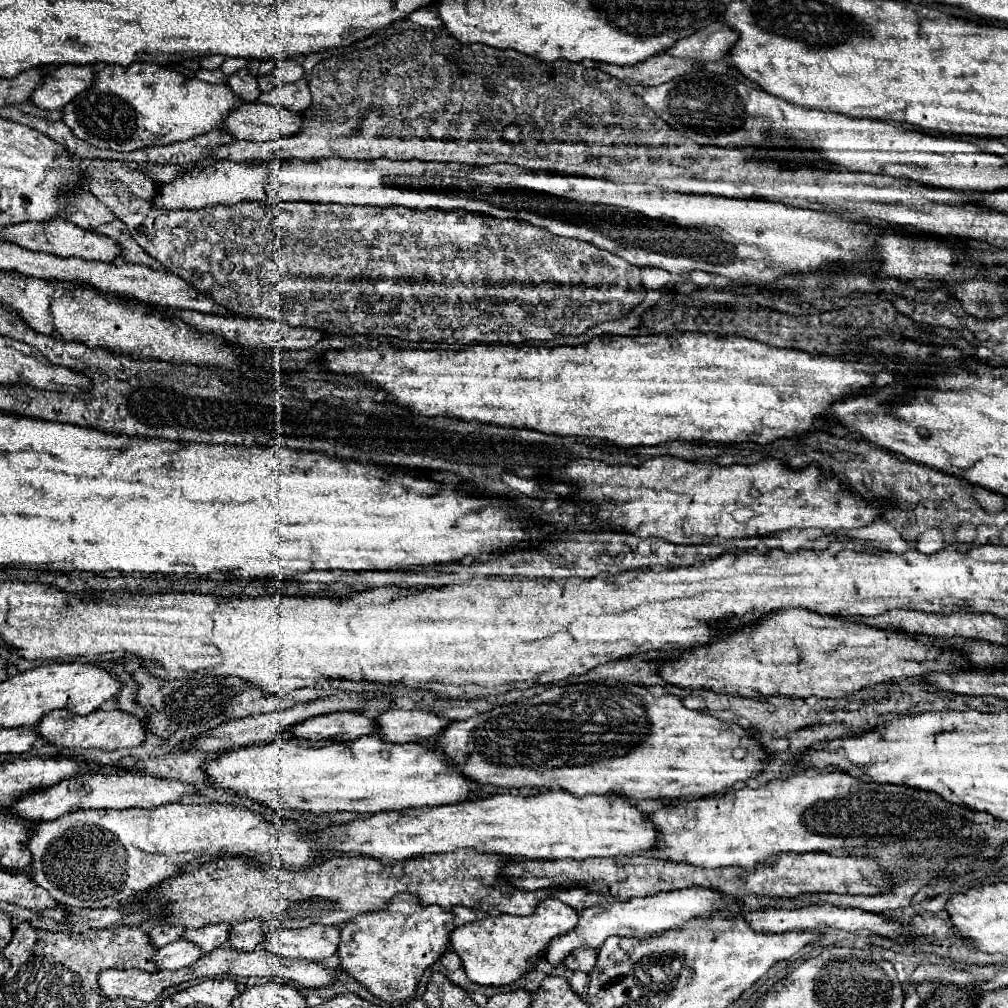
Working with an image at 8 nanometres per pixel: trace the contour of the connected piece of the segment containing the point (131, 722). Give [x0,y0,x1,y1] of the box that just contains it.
[36,710,146,750]

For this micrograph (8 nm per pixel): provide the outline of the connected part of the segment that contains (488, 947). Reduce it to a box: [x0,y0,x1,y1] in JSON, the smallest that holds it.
[450,896,578,986]

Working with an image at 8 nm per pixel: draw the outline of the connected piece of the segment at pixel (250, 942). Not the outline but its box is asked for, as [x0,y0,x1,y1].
[228,920,266,952]

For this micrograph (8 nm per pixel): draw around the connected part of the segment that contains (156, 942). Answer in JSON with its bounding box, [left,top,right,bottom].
[148,924,184,948]

